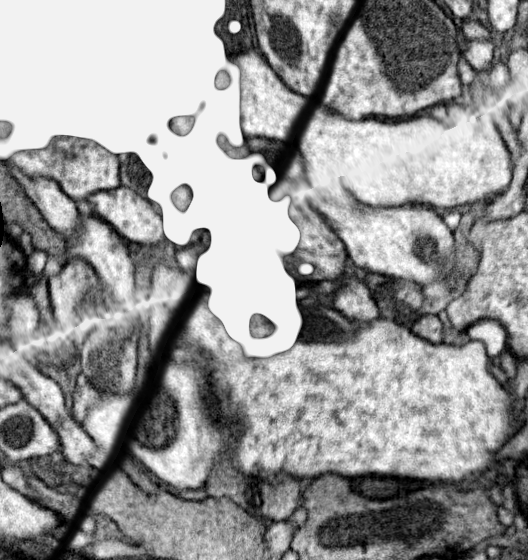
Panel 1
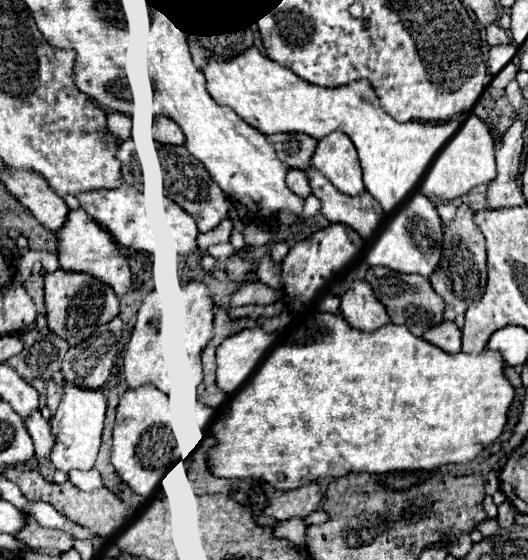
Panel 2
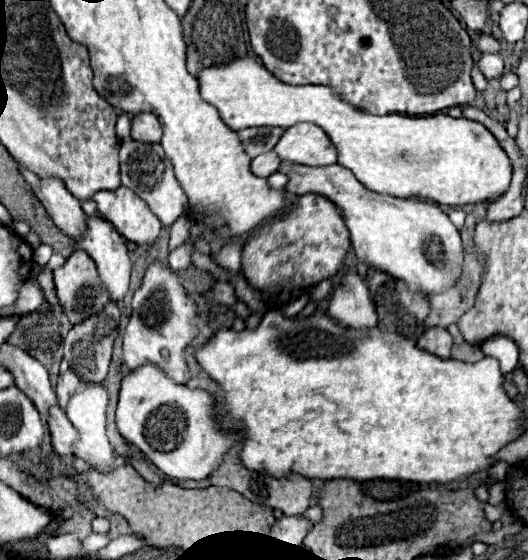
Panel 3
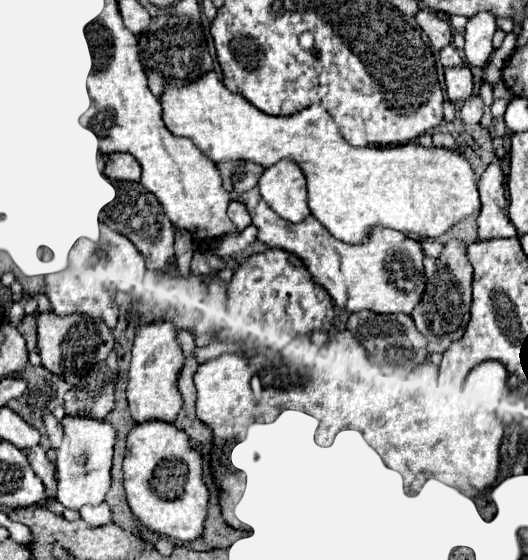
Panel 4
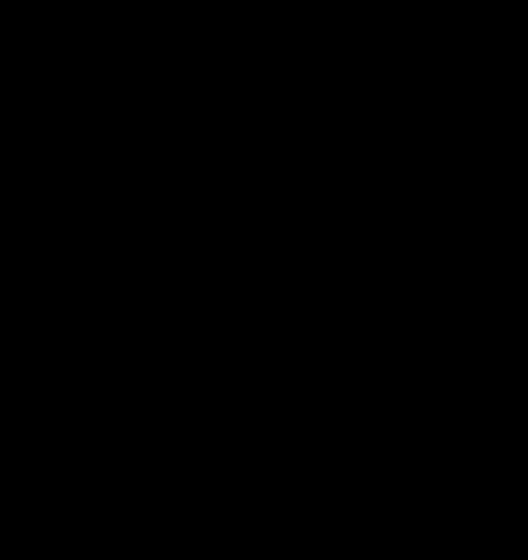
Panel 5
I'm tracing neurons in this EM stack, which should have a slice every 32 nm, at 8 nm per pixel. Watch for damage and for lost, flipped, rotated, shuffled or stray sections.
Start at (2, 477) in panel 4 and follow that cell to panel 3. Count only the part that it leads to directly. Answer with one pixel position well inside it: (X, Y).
(14, 424)

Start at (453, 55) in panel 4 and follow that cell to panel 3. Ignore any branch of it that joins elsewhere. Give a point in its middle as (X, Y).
(488, 44)

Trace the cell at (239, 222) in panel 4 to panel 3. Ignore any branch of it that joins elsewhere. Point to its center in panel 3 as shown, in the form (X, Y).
(266, 164)

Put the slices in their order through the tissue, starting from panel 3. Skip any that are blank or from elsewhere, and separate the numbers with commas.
3, 1, 2, 4

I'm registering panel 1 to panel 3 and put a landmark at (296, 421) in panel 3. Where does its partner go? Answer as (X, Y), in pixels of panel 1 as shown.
(296, 409)

